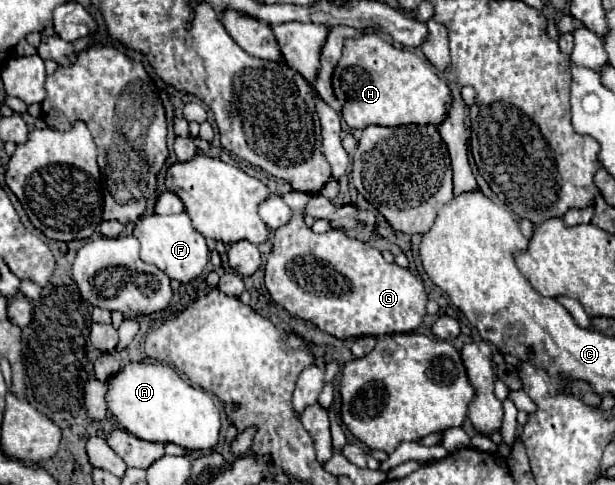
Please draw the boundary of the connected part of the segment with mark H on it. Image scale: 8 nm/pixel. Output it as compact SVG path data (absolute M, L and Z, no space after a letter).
M367 32L361 38L345 40L343 56L333 72L333 92L343 104L341 116L353 130L363 130L371 124L401 126L401 124L435 124L439 126L447 114L451 90L423 58L411 50L395 48L378 32Z

